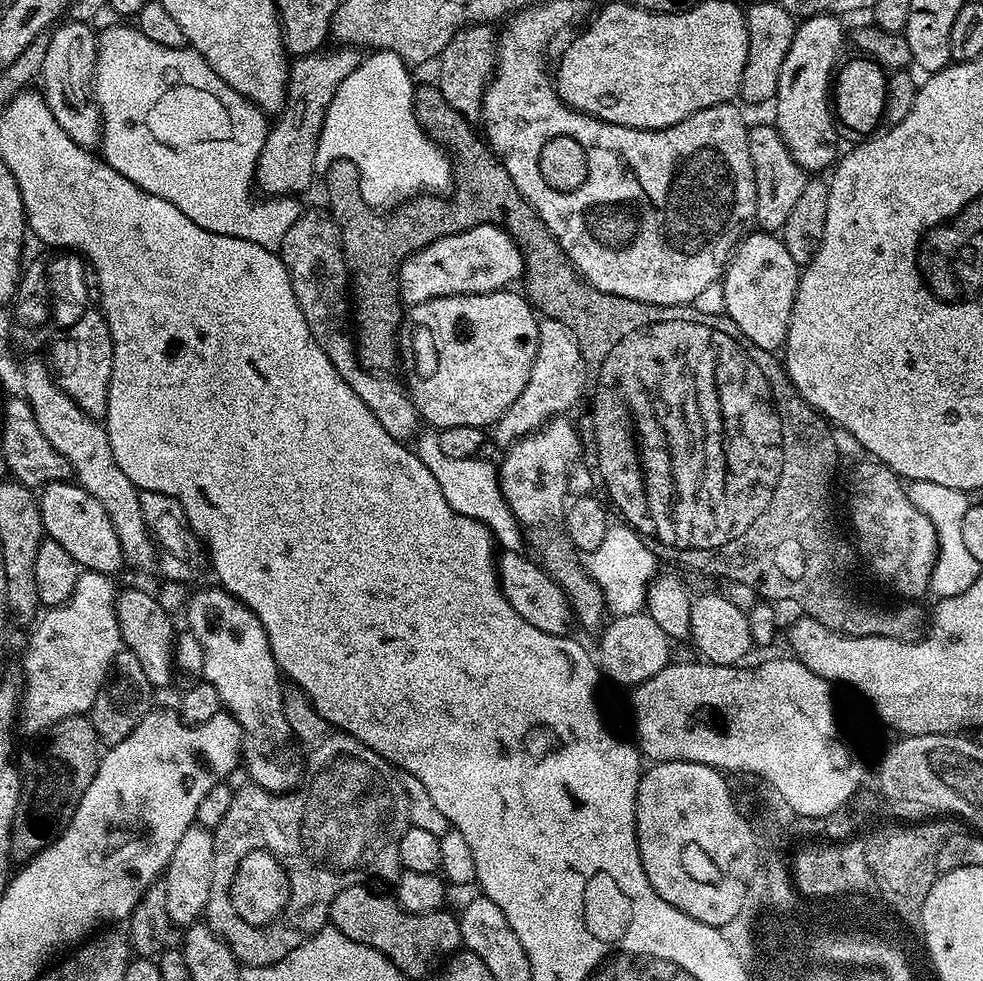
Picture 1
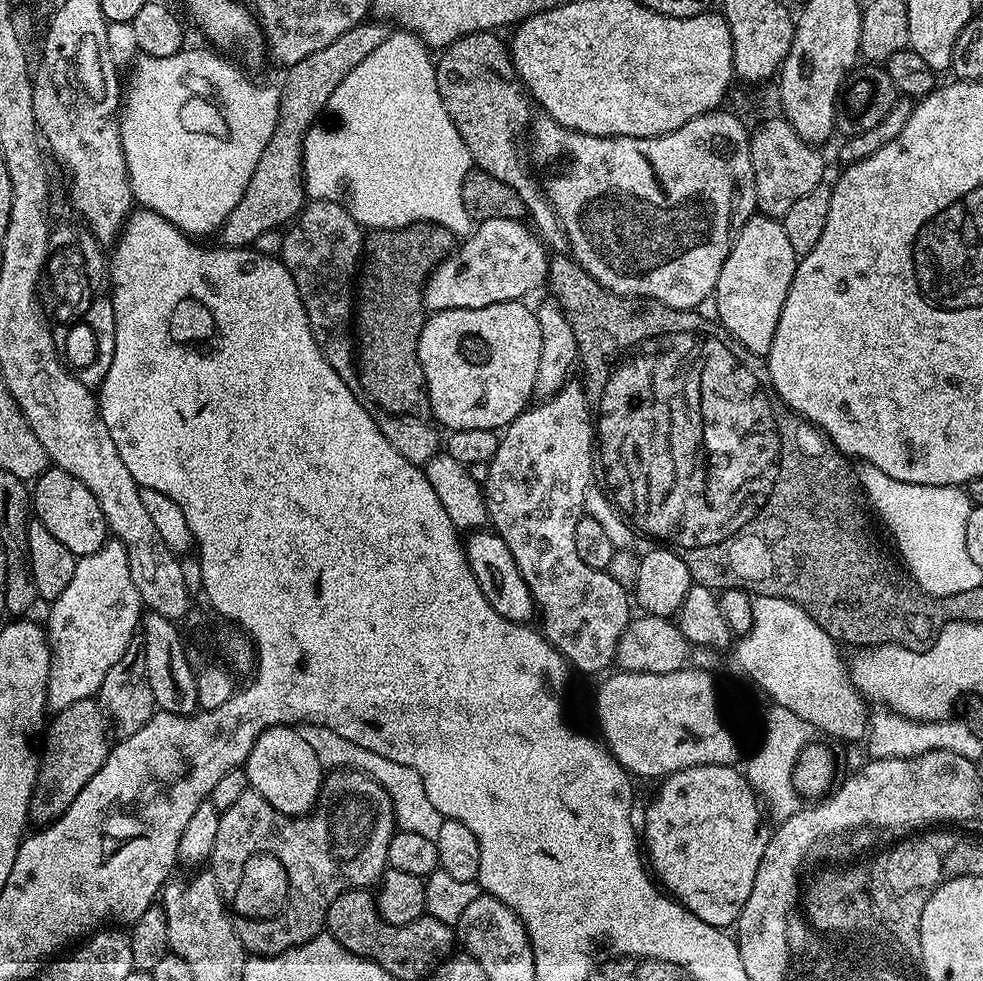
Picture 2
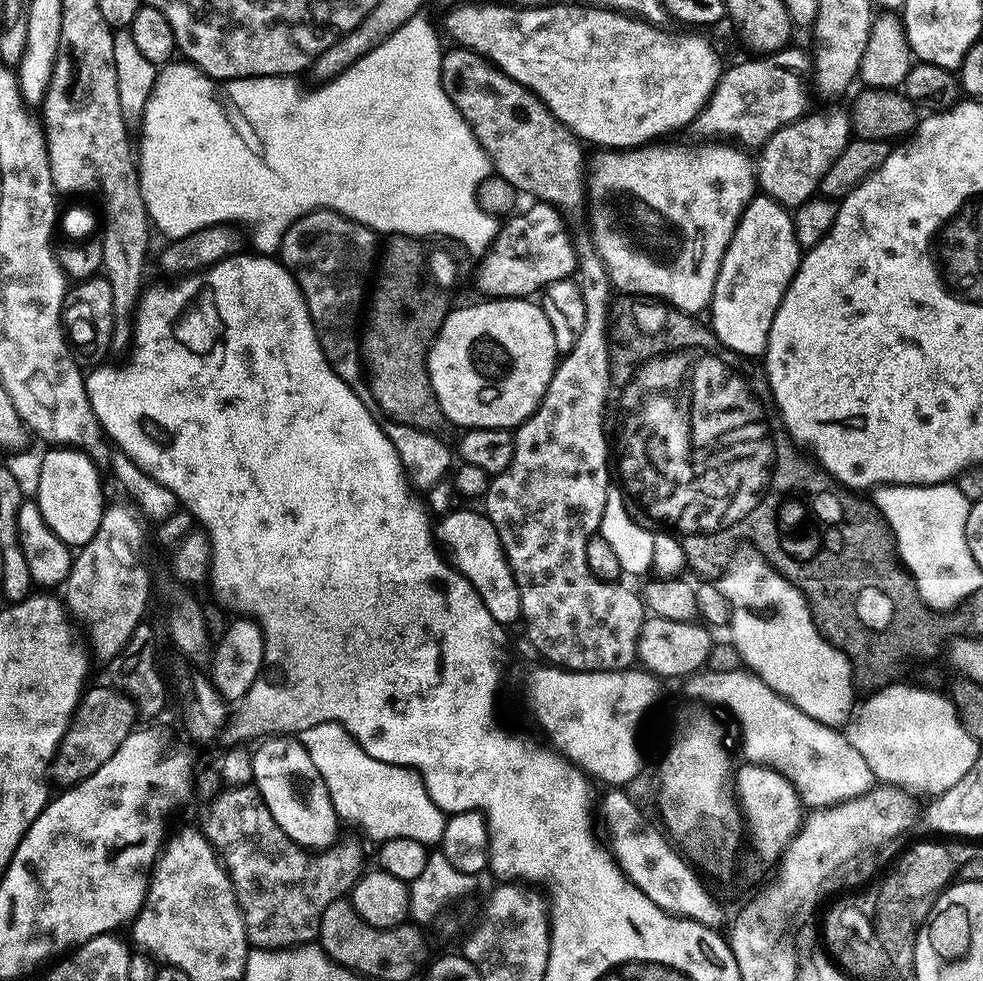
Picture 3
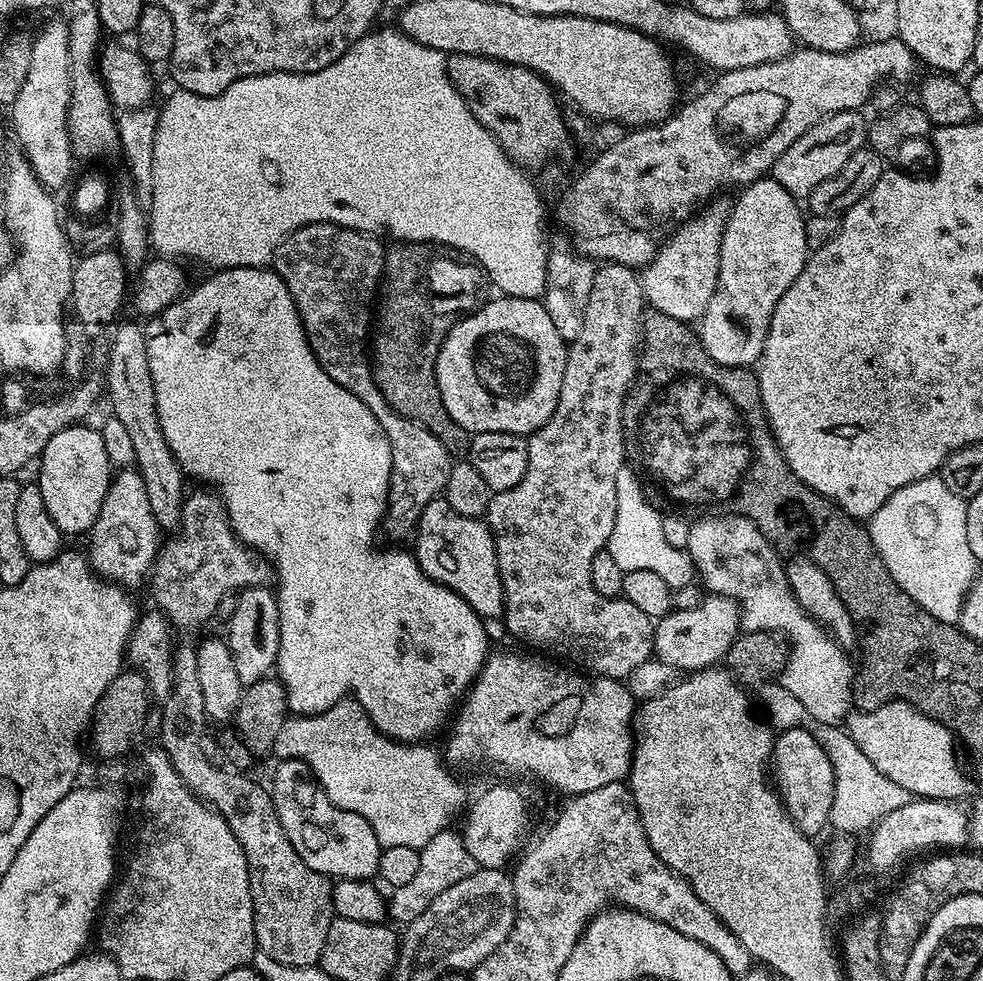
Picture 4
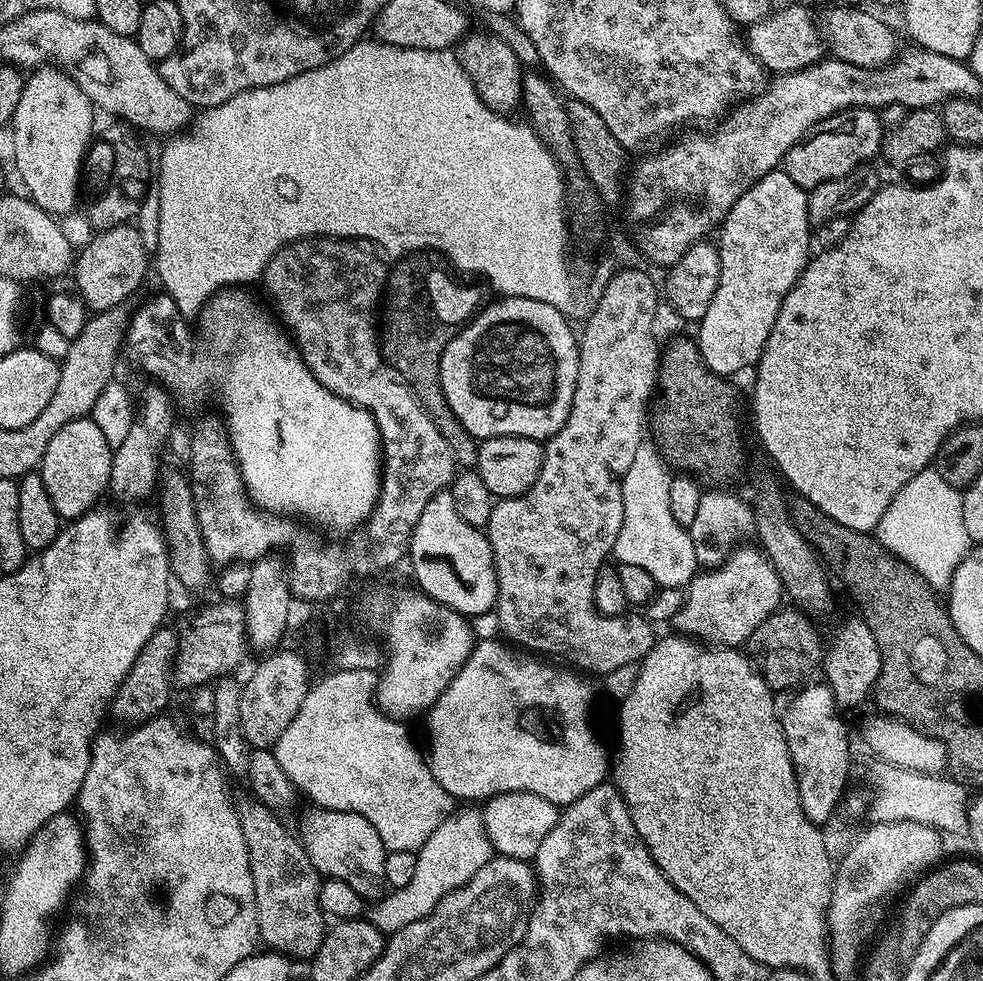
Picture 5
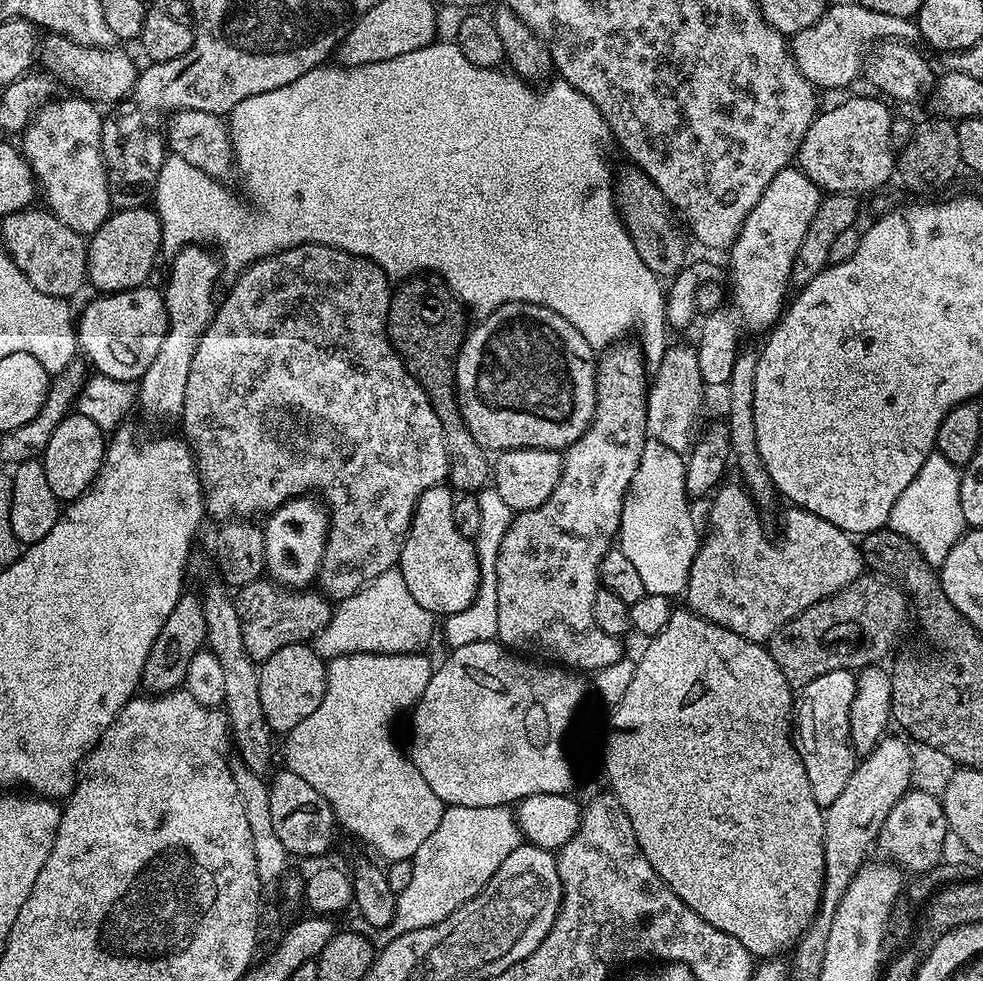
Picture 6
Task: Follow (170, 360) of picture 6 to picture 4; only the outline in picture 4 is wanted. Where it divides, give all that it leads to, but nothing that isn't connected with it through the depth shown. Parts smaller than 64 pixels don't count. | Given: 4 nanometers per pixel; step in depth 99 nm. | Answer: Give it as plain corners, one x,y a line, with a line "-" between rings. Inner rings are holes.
120,470
113,475
112,485
106,490
106,498
102,502
102,510
98,510
90,539
92,545
86,548
86,555
97,577
128,590
138,587
143,580
145,583
162,544
162,530
156,525
150,510
146,482
142,482
139,472

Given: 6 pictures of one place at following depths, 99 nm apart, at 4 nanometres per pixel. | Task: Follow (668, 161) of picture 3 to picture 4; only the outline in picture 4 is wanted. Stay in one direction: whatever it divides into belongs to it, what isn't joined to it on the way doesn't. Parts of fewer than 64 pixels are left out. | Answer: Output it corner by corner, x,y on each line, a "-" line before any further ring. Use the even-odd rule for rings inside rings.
717,198
683,221
677,227
680,229
665,244
663,241
657,247
656,256
638,276
638,282
644,288
645,301
655,311
685,322
699,321
704,315
718,282
722,234
729,211
729,201

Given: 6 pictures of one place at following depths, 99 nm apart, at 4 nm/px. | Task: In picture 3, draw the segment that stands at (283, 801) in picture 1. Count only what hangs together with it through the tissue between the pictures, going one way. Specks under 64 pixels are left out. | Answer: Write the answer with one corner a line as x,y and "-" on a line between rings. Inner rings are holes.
254,786
242,788
225,787
216,796
211,797
208,817
202,823
202,831
212,843
212,849
220,857
228,877
232,879
232,889
236,891
241,909
244,913
244,925
248,931
248,942
253,949
266,948
279,950
295,948
317,939
322,914
326,914
326,906
330,902
341,899
351,893
356,880
365,871
364,852
348,840
341,846
333,846
319,854
300,848
274,822
274,814
266,810
266,802

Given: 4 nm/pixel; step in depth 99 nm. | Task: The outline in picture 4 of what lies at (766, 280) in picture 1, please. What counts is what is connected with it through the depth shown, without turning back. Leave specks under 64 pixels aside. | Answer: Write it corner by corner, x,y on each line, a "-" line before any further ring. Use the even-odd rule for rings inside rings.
771,178
756,180
740,194
731,205
722,234
716,289
698,321
701,346
724,368
748,368
759,361
774,310
810,255
804,229
806,216
796,205
797,197

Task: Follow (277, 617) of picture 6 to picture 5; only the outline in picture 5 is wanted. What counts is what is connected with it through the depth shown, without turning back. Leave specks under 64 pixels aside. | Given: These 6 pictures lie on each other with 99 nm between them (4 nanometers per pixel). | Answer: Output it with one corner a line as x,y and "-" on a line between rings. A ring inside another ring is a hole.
219,603
186,617
180,624
178,635
181,646
174,661
174,684
177,689
196,690
207,685
213,677
227,677
231,668
236,668
243,662
244,652
249,651
243,603
-
208,644
212,644
212,648

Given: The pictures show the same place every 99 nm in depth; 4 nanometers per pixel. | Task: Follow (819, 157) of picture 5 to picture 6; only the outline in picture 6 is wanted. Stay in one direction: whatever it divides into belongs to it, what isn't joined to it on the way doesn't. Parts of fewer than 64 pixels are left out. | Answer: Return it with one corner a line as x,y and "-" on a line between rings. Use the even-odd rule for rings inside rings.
852,96
833,108
825,107
810,130
806,130
806,138
802,138
798,167
825,193
871,193
883,189
880,187
894,176
894,149
891,144
894,113
883,99
872,96

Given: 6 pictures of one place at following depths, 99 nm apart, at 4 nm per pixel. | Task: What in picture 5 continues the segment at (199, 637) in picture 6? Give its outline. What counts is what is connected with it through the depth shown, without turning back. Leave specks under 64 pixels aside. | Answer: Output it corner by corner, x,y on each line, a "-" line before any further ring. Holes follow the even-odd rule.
161,626
156,633
142,646
130,674
122,682
112,699
110,709
111,719
121,720
124,726
144,724
147,720
153,720
165,711
168,699
174,693
174,661
177,652
180,651
180,637
175,631
171,632
168,626

